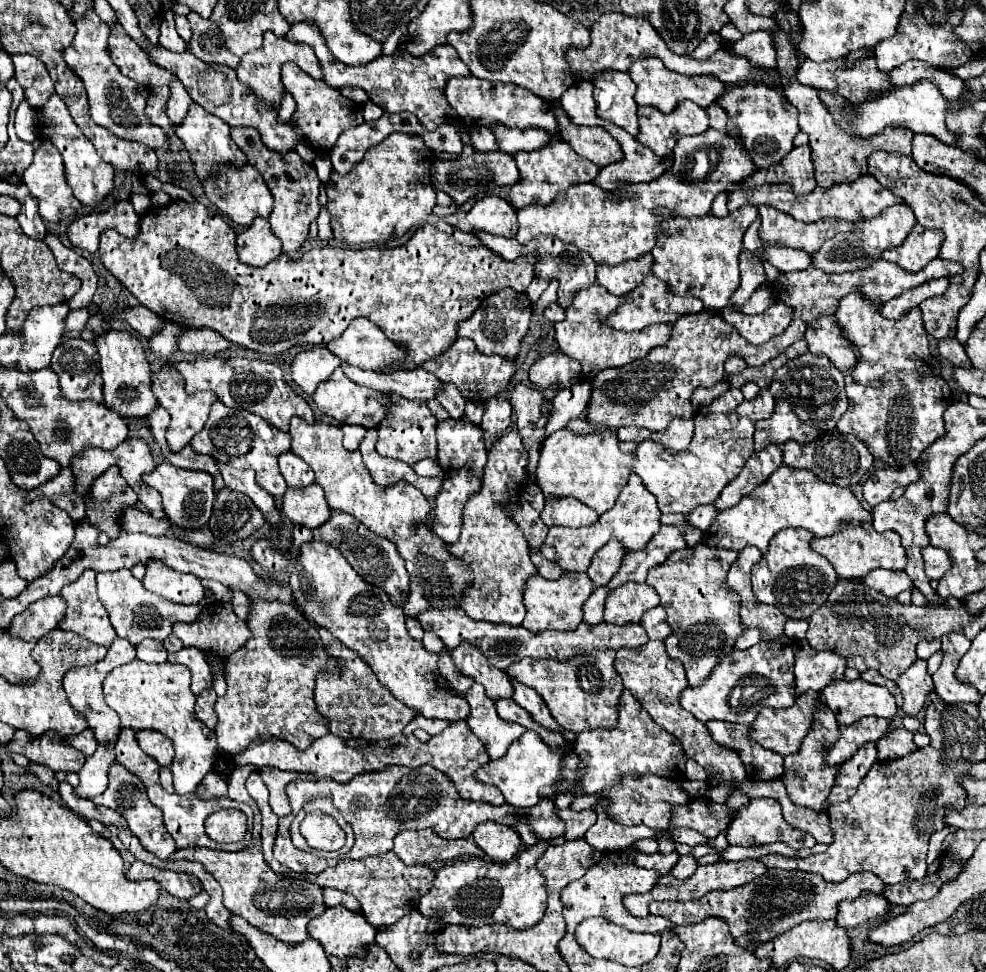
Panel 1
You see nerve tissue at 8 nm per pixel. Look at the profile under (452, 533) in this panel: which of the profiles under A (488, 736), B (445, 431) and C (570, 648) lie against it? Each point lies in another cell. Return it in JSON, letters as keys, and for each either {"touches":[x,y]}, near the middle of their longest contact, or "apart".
{"A":"apart","B":{"touches":[463,465]},"C":"apart"}

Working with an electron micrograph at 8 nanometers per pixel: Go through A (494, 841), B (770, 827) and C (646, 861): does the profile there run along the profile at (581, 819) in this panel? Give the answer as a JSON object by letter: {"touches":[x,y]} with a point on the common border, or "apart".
{"A":"apart","B":"apart","C":"apart"}

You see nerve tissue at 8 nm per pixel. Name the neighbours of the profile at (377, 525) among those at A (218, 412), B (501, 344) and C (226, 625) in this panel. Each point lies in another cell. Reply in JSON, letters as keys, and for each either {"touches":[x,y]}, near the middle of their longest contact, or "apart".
{"A":{"touches":[290,440]},"B":"apart","C":"apart"}

